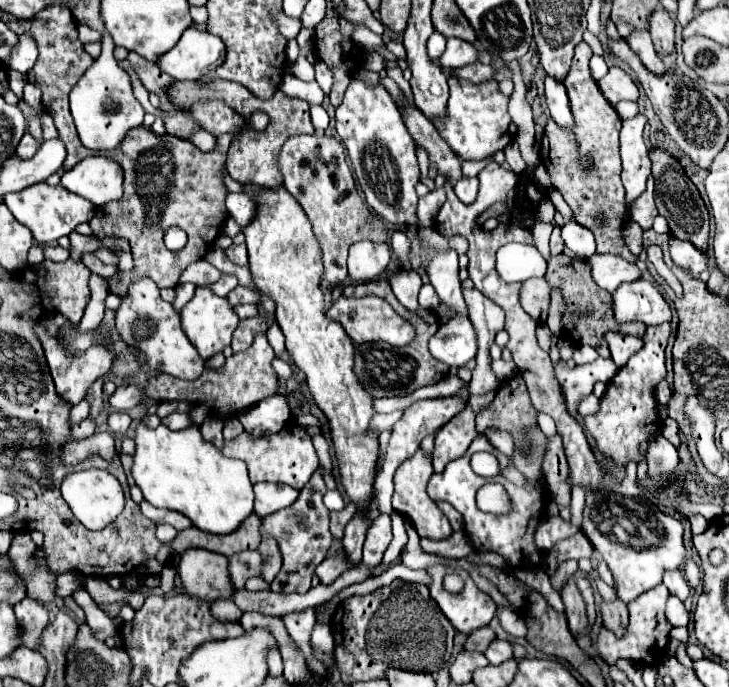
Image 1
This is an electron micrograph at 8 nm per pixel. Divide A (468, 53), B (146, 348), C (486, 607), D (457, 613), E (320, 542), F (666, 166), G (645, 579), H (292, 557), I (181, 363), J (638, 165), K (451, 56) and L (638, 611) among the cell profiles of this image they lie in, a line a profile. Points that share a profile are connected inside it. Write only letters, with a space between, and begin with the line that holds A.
A K
B I
C D
E H
F
G
J
L

